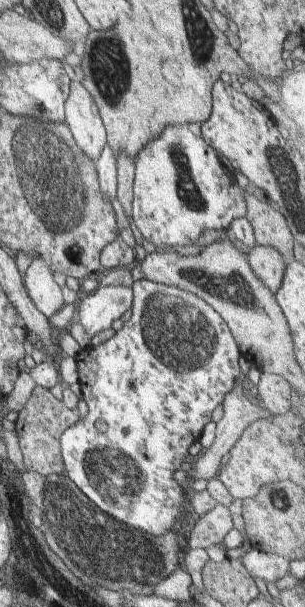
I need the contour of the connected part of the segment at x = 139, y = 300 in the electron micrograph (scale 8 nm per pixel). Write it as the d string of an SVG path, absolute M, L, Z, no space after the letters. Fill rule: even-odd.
M145 279L134 281L131 288L134 300L129 321L125 322L121 330L116 331L109 340L97 347L80 349L75 356L83 400L87 403L88 411L85 418L79 419L78 423L71 425L61 434L59 443L66 474L105 515L110 515L113 519L118 519L119 523L126 523L129 527L134 527L155 537L161 537L161 535L172 531L182 512L185 511L183 507L184 490L175 479L175 472L182 468L188 468L185 457L189 454L189 447L198 441L205 425L211 421L214 409L224 402L225 395L233 389L235 379L241 373L239 359L242 354L225 320L214 310L212 305L195 294L175 286L158 284ZM95 423L103 423L103 427L107 427L107 431L103 431L103 435L99 435L99 431L95 429Z

